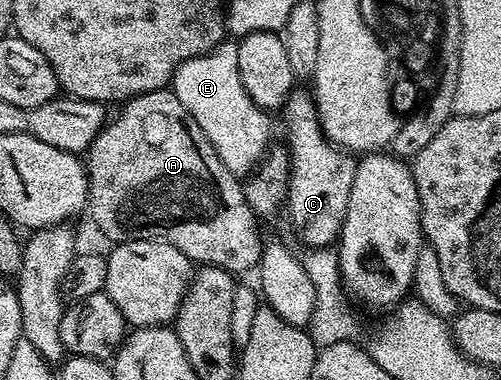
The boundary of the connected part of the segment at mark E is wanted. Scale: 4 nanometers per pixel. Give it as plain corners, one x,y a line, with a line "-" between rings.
230,43
215,45
209,53
186,59
174,71
170,82
172,94
190,111
194,123
202,127
202,135
210,139
218,159
226,163
231,173
248,175
260,164
270,148
268,140
272,129
268,126
269,114
260,109
254,99
242,87
242,75
238,75
238,51

